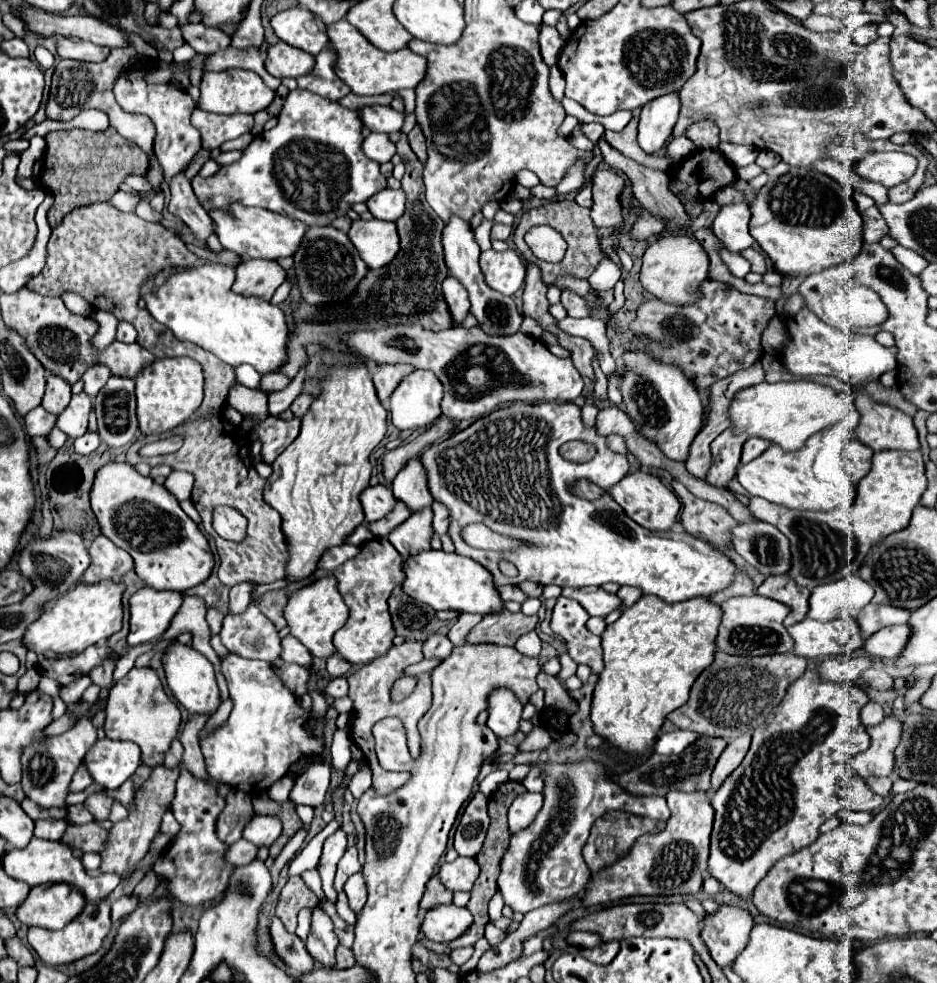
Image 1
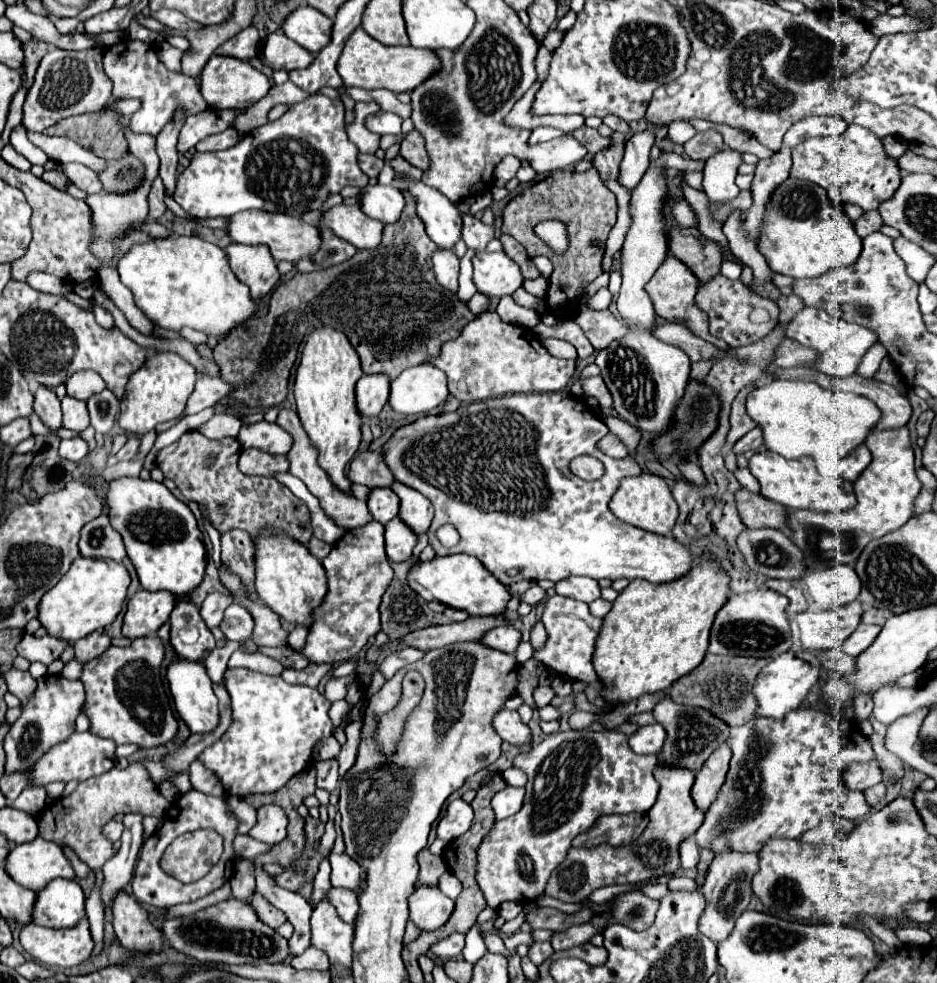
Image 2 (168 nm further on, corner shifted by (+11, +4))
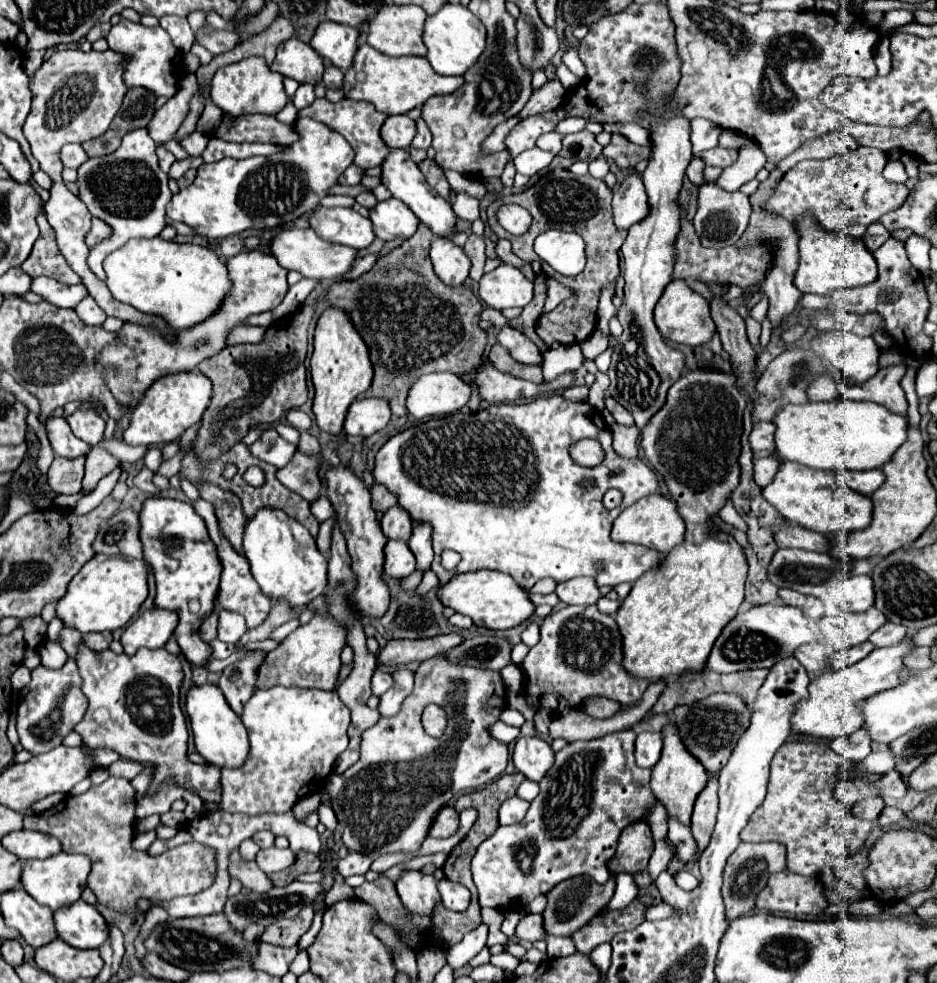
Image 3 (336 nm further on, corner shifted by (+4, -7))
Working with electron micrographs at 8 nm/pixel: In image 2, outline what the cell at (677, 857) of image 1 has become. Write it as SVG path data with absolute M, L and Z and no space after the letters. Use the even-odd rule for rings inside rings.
M656 765L654 777L660 785L660 793L658 801L647 812L650 823L644 833L626 847L598 845L592 849L570 849L564 865L560 865L560 869L554 869L548 881L546 895L564 903L578 903L604 885L644 883L680 871L680 843L692 837L704 821L704 813L690 797L694 773L688 769L660 769L660 765Z

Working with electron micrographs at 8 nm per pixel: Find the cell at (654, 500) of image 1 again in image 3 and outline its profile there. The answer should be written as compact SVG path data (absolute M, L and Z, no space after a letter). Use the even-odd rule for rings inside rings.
M651 494L647 498L641 498L639 502L623 510L619 518L613 522L613 532L611 532L611 538L615 542L641 544L647 548L655 548L657 552L663 552L663 554L667 554L671 548L681 544L683 536L685 536L685 522L677 514L675 502L671 502L669 498L663 498L661 494Z

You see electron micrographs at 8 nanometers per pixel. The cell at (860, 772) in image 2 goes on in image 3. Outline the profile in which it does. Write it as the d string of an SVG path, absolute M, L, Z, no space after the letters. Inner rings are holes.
M873 798L873 800L865 800L865 802L859 802L853 806L853 814L857 818L863 818L863 820L869 820L873 824L877 824L877 818L881 814L881 810L885 808L885 802L881 798Z

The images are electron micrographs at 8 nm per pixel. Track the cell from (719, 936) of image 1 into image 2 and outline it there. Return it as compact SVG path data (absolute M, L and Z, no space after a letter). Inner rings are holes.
M726 851L710 863L706 879L704 879L702 889L700 889L700 893L706 899L706 907L704 907L700 921L698 921L698 931L702 935L712 939L714 943L720 943L732 933L734 921L746 911L746 907L750 903L750 895L752 895L750 883L752 883L756 869L758 869L758 855L756 853Z

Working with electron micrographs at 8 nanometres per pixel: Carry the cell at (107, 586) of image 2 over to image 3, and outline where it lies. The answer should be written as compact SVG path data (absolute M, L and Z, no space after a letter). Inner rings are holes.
M95 554L87 564L83 564L79 574L71 580L67 594L57 602L57 616L65 626L73 626L81 634L113 632L123 628L137 614L149 594L147 576L149 564L143 558L137 560L123 554Z

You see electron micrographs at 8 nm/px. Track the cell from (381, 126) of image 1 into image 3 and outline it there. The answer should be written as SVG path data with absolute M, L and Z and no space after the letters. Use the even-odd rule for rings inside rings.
M407 114L389 116L381 126L381 138L389 148L407 148L415 134L415 120L411 120Z

